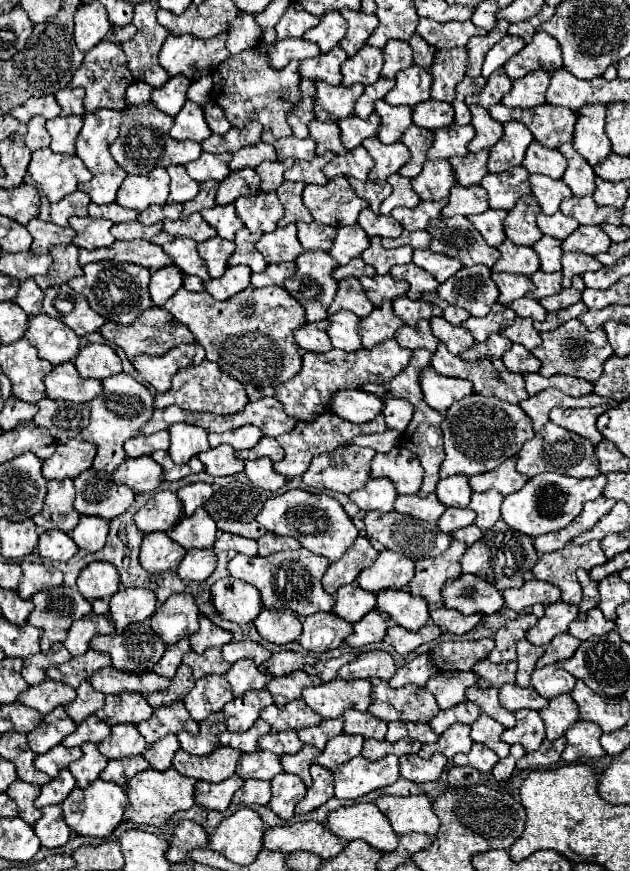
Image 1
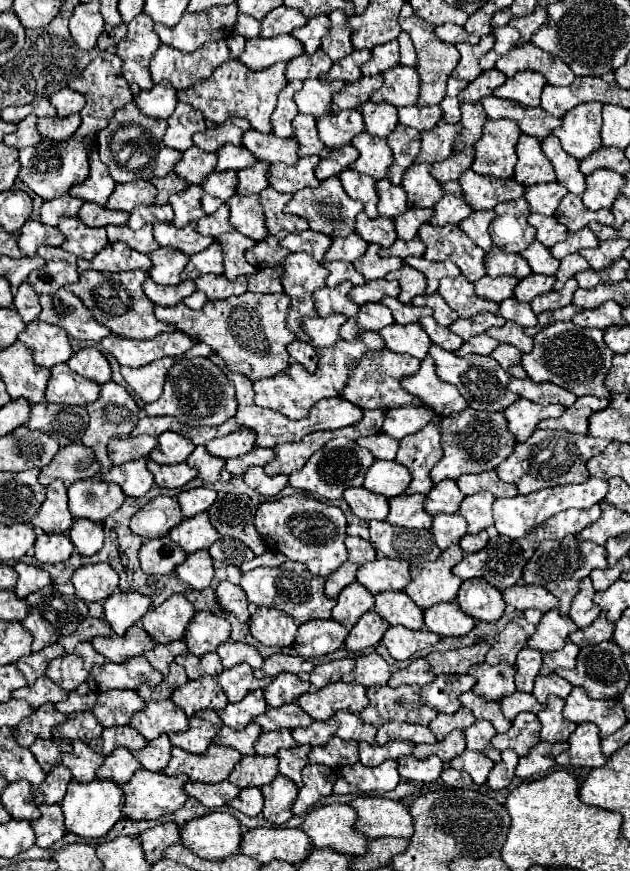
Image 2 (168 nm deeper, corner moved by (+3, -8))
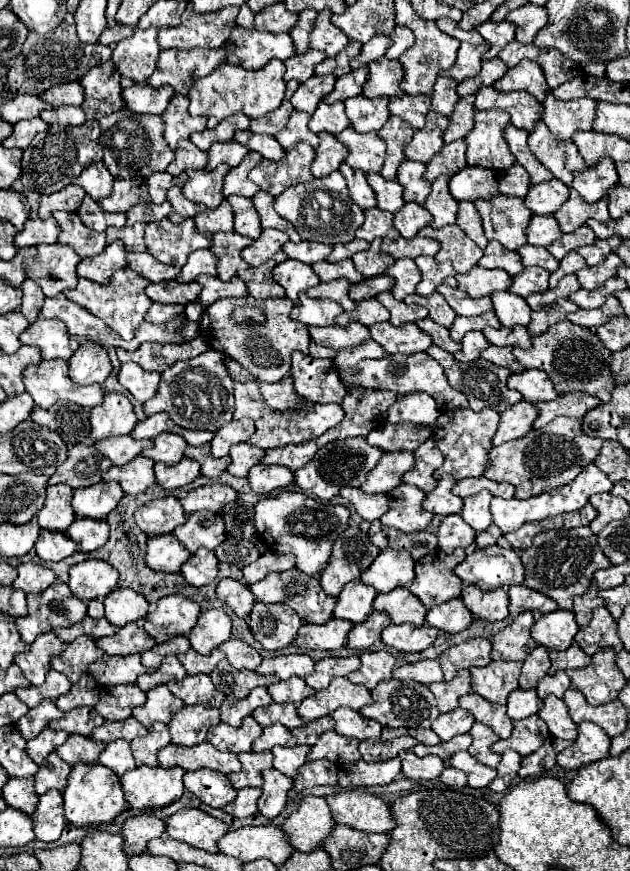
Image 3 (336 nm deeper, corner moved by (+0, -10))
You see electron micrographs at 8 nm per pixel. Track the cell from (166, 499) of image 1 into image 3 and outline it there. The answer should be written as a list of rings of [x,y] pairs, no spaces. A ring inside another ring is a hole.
[[[168,496],[168,498],[152,500],[152,502],[144,504],[142,508],[138,508],[134,514],[134,520],[136,520],[138,528],[152,538],[152,536],[172,534],[178,526],[182,526],[186,522],[186,514],[184,514],[178,498]]]

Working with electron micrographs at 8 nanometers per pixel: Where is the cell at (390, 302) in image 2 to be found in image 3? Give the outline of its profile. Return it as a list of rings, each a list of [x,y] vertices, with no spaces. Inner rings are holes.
[[[390,292],[380,294],[380,296],[378,296],[378,302],[380,302],[384,308],[388,308],[388,312],[390,312],[390,322],[392,322],[394,326],[402,326],[402,324],[408,324],[408,322],[416,322],[416,320],[428,316],[428,310],[426,310],[426,308],[416,306],[416,304],[408,306],[408,304],[402,302],[402,300],[396,300]]]

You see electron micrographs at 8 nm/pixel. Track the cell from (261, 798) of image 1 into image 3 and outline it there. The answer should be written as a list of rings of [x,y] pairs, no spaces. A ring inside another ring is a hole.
[[[242,788],[238,790],[236,800],[228,804],[224,810],[236,818],[254,816],[258,812],[258,798],[260,798],[260,788]]]

